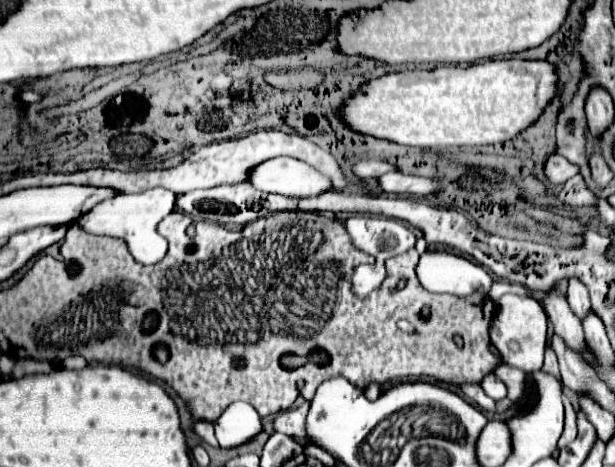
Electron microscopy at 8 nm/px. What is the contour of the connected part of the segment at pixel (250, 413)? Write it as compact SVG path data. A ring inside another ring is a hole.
M243 401L231 403L223 415L213 423L215 437L223 449L233 449L255 439L263 427L259 421L259 413Z

